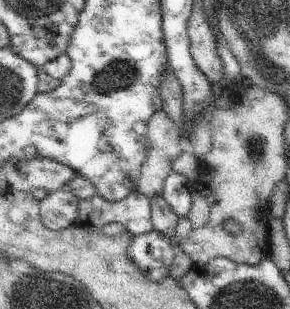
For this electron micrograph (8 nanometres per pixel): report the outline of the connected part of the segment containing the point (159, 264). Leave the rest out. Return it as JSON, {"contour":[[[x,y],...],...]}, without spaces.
{"contour":[[[153,229],[149,234],[134,237],[127,256],[149,280],[161,282],[170,275],[176,249],[177,246],[171,246],[169,238]]]}

